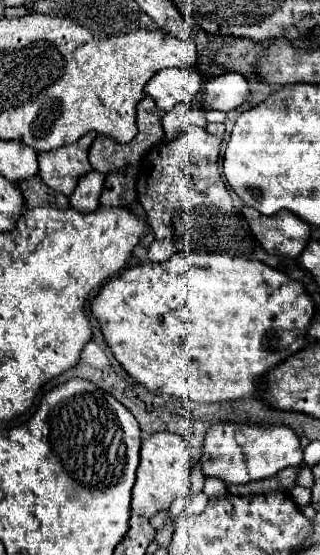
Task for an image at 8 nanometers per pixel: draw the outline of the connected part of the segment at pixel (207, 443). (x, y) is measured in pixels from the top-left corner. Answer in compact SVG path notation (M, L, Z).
M217 423L205 435L199 461L205 477L221 479L227 485L243 485L249 481L269 479L281 469L297 467L303 461L303 451L297 435L285 425L263 429L257 425Z

